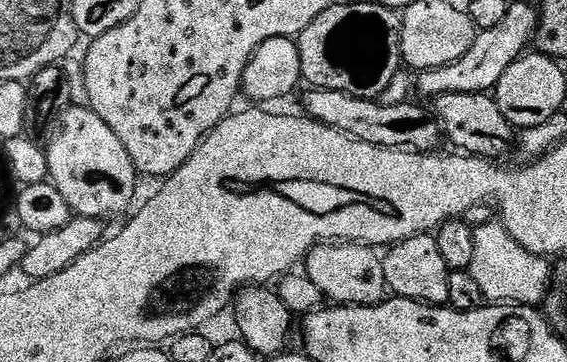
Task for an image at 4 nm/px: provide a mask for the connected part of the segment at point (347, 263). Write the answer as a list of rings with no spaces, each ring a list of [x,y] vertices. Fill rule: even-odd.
[[[323,242],[306,255],[304,270],[320,288],[323,299],[343,306],[376,306],[388,294],[382,259],[375,247],[360,242]]]

